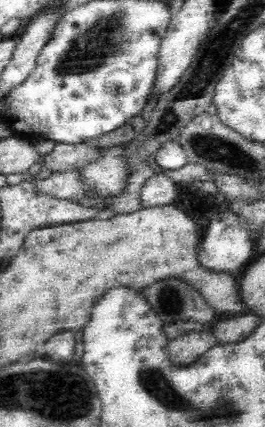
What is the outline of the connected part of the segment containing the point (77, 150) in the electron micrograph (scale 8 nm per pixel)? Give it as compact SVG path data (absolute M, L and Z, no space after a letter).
M56 143L52 152L43 156L43 165L52 172L67 171L86 162L92 162L98 156L100 153L93 145Z

